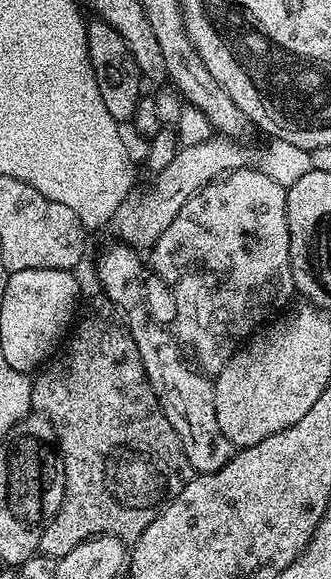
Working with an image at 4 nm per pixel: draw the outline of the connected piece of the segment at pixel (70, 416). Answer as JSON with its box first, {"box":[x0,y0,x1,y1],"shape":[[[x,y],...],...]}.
{"box":[30,297,195,557],"shape":[[[99,297],[99,299],[92,300],[87,305],[86,312],[84,311],[85,307],[81,312],[80,318],[73,324],[72,334],[65,344],[65,347],[67,346],[66,352],[64,352],[64,347],[61,354],[51,358],[41,368],[40,374],[37,376],[39,379],[35,378],[33,380],[30,389],[31,408],[37,414],[43,415],[56,429],[58,450],[62,452],[64,473],[66,474],[66,488],[64,489],[62,504],[60,509],[54,514],[54,519],[44,529],[44,533],[40,537],[40,545],[38,546],[41,554],[53,555],[55,557],[72,553],[72,549],[76,549],[76,545],[80,545],[94,535],[115,535],[116,538],[123,541],[138,539],[140,533],[144,533],[144,529],[148,529],[148,525],[152,525],[154,518],[162,512],[162,508],[171,499],[176,498],[180,493],[180,489],[184,489],[184,485],[188,485],[188,481],[195,474],[192,465],[188,465],[188,457],[184,457],[184,445],[180,445],[180,437],[176,437],[176,429],[172,429],[172,425],[168,425],[168,417],[164,417],[164,409],[160,409],[160,405],[156,401],[156,393],[152,393],[152,385],[144,373],[144,361],[140,361],[140,349],[132,337],[132,333],[118,304],[108,298]]]}

